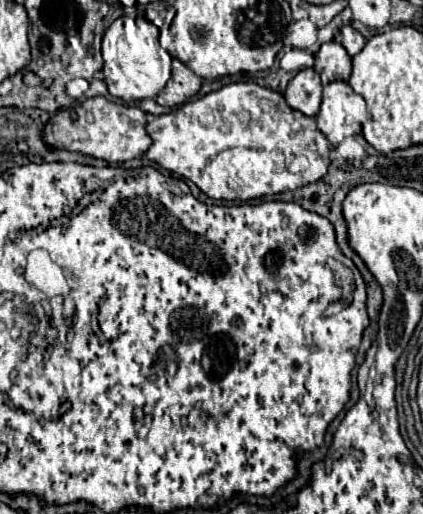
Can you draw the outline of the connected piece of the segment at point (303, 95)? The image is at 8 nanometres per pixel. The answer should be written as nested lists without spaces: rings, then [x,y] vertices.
[[[313,68],[299,70],[297,76],[289,82],[285,90],[285,100],[293,110],[303,112],[305,116],[315,116],[321,106],[323,84],[319,74]]]

